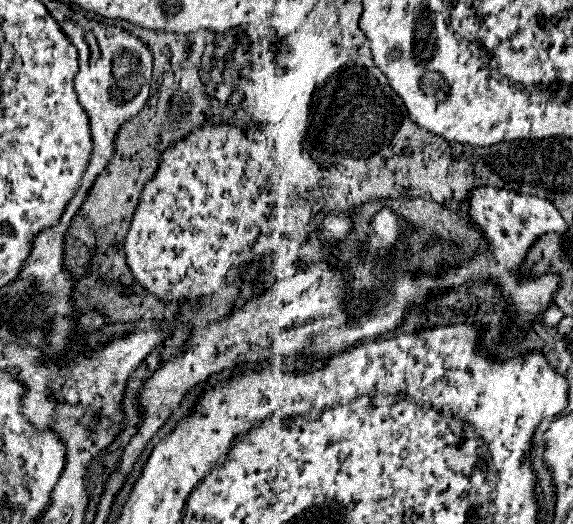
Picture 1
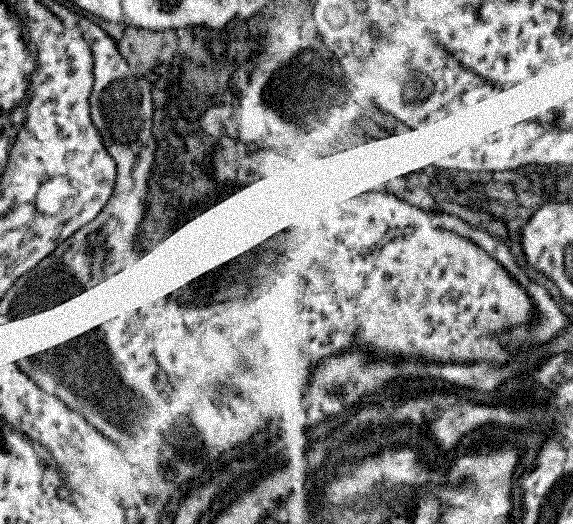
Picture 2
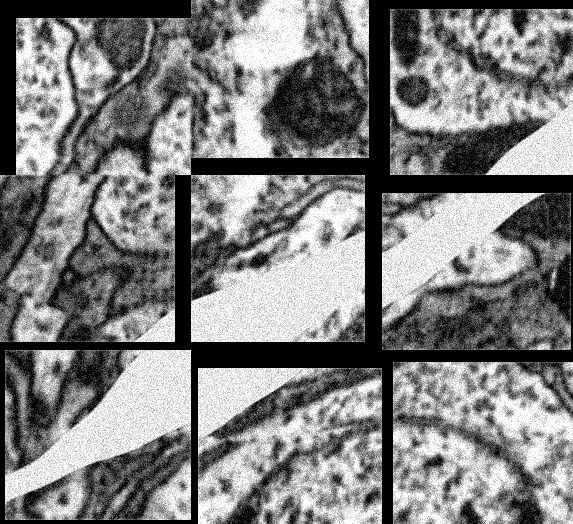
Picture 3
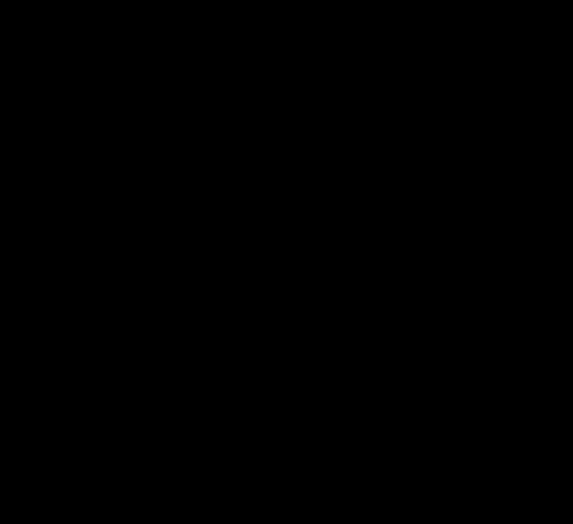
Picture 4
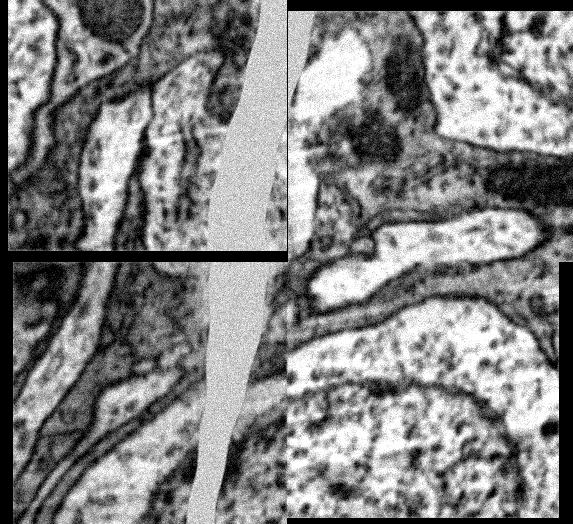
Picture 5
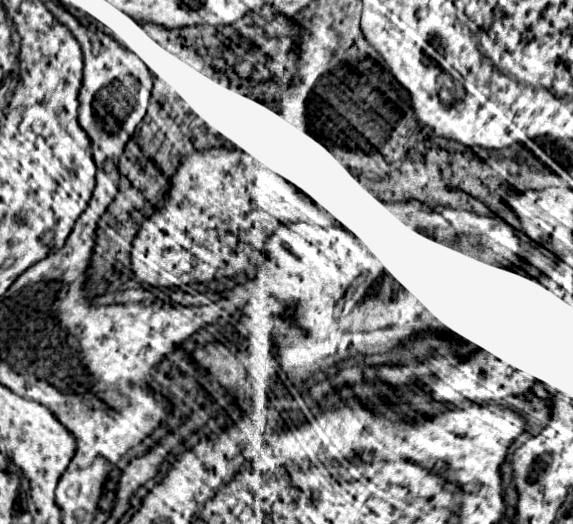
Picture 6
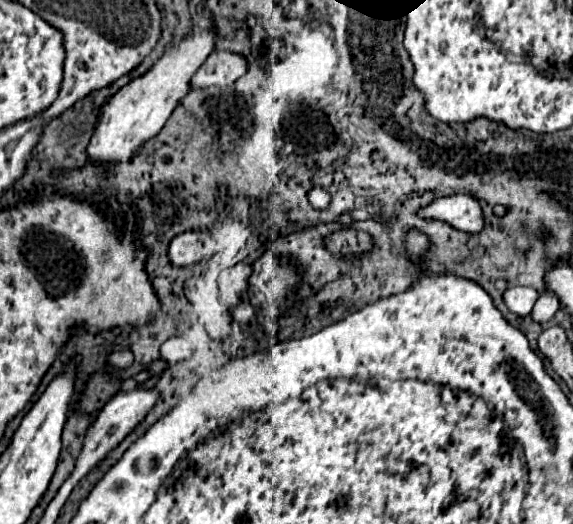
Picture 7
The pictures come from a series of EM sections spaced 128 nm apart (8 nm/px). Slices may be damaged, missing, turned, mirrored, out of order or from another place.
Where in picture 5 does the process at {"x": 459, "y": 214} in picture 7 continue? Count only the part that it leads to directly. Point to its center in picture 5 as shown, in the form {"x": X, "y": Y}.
{"x": 409, "y": 254}

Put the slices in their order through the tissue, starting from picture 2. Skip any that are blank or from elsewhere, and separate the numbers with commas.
2, 6, 1, 3, 5, 7

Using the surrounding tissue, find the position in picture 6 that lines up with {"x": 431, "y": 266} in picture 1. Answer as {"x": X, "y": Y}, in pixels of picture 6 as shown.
{"x": 409, "y": 301}

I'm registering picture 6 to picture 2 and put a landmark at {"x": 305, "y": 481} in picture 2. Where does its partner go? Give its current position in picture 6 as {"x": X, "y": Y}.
{"x": 263, "y": 474}

